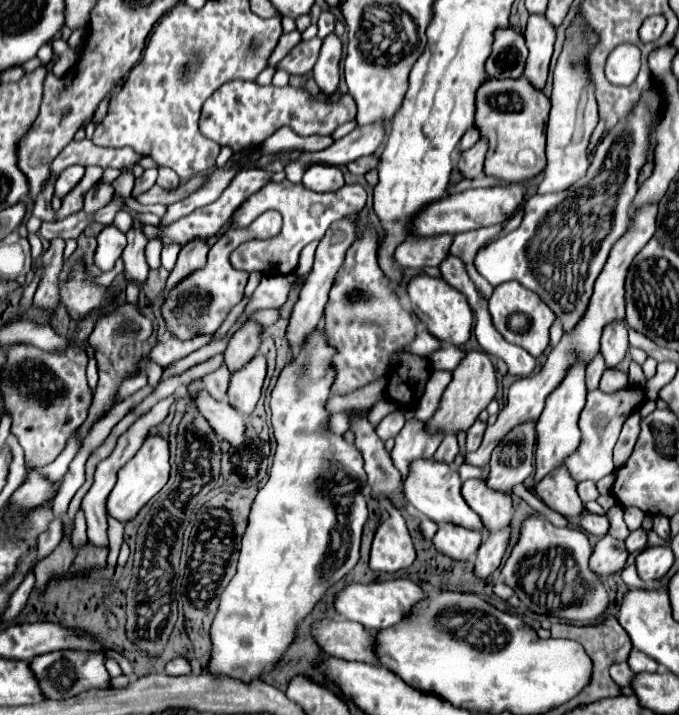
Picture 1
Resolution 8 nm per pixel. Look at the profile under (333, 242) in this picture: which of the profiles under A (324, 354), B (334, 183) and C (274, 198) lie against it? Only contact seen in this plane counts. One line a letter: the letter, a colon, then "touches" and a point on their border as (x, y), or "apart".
A: touches (307, 335)
B: apart
C: touches (334, 223)

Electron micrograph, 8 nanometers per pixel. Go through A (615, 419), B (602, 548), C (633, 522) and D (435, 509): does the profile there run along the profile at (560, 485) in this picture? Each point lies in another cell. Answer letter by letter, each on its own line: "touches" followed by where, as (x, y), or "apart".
A: touches (570, 475)
B: apart
C: apart
D: apart

